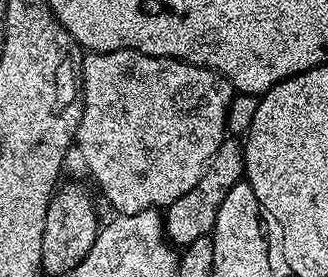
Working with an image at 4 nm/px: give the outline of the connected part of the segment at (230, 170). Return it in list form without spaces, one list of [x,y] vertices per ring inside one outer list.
[[[231,139],[224,140],[223,145],[217,147],[217,151],[209,159],[201,179],[197,179],[195,186],[166,206],[163,231],[172,246],[188,245],[193,243],[193,239],[206,237],[214,230],[217,211],[221,211],[221,203],[225,203],[225,195],[233,191],[237,182],[244,180],[243,151],[244,146],[240,142],[238,145]]]

